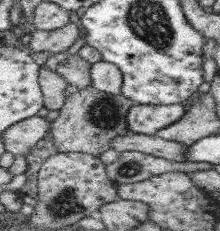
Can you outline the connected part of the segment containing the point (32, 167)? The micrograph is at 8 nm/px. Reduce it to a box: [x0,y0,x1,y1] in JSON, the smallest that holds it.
[16,85,136,206]

